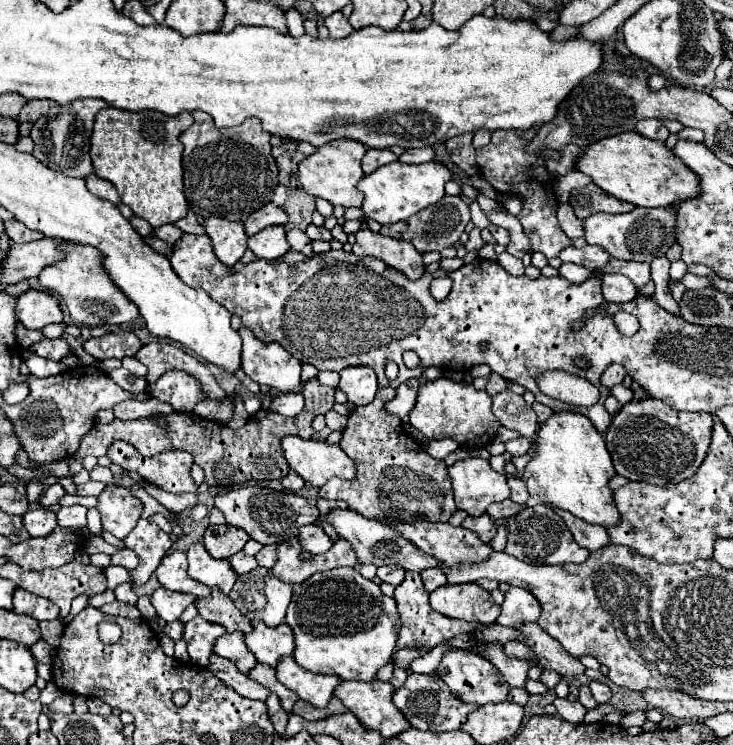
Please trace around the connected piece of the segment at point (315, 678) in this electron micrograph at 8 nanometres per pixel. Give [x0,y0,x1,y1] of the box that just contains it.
[276,657,342,707]

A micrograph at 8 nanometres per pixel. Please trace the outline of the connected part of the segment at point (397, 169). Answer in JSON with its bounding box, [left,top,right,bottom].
[358,161,452,225]

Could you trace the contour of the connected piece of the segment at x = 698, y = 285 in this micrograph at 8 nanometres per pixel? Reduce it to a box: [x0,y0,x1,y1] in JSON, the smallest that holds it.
[682,273,712,289]

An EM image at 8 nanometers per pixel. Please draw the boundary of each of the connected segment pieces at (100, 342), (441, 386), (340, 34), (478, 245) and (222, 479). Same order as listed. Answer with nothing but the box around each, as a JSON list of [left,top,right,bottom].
[[84,331,142,359],[408,377,500,447],[324,11,354,39],[464,227,484,251],[74,379,336,487]]

